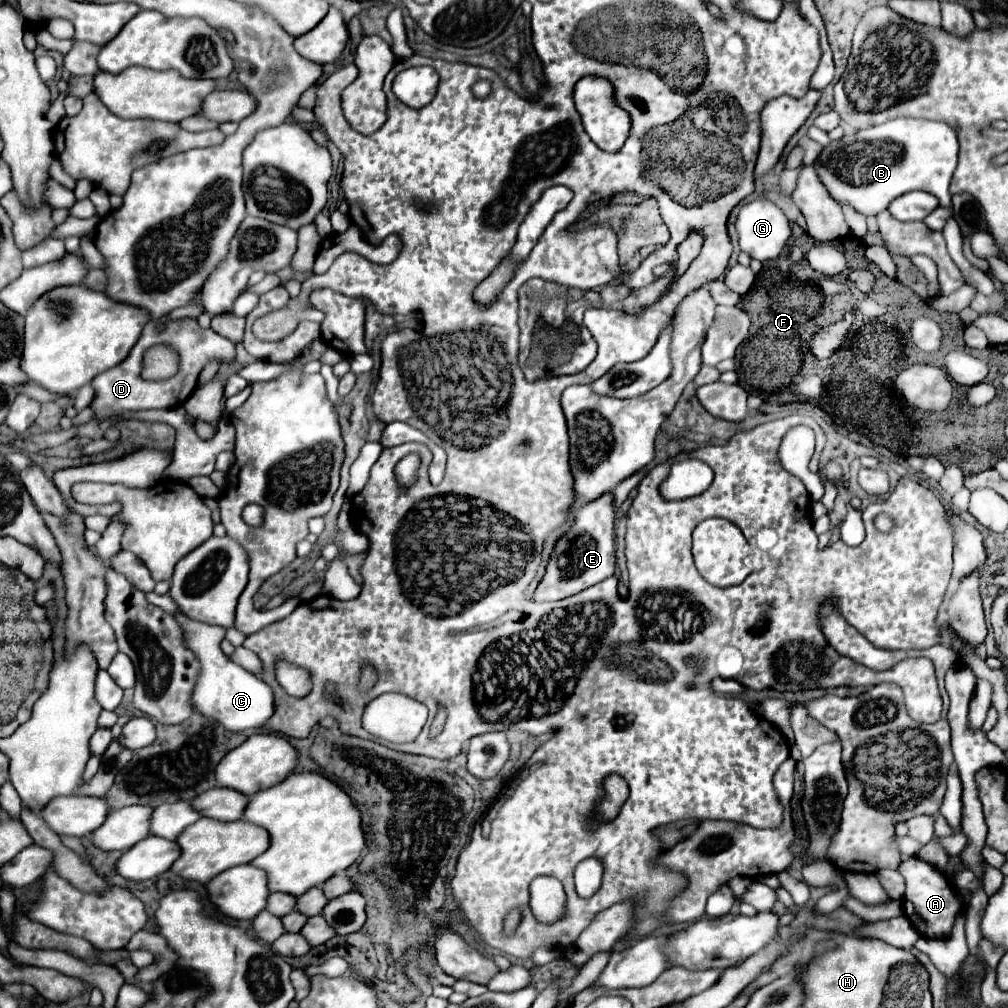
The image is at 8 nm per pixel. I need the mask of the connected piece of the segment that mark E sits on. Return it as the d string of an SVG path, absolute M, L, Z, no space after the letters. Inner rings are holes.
M613 490L605 492L597 500L591 500L591 504L585 504L577 510L577 520L571 526L571 530L557 542L545 578L537 586L533 600L535 602L551 602L561 600L573 594L579 594L581 590L595 586L603 582L605 578L613 576L615 572L615 550L613 550Z

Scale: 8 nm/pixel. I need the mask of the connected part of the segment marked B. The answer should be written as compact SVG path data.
M895 118L881 126L873 126L857 134L843 136L837 142L831 142L815 162L815 170L819 172L819 178L823 180L823 184L827 186L829 194L835 200L847 202L865 216L871 216L887 210L891 200L913 190L935 194L941 206L949 206L951 204L949 182L957 168L957 154L959 154L959 140L949 124L925 118Z

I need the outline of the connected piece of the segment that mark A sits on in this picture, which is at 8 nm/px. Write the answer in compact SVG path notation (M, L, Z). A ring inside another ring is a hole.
M909 858L901 864L899 872L905 876L905 882L907 882L907 890L903 896L903 908L905 908L907 918L915 924L917 932L931 940L949 940L955 918L963 914L965 910L965 904L959 902L957 890L949 884L945 874L941 874L939 870L935 870L923 860Z

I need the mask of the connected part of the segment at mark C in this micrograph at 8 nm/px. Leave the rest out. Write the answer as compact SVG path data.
M181 612L175 614L183 628L183 636L187 640L187 646L193 648L195 656L199 656L201 662L201 672L199 672L199 684L195 686L193 692L193 704L199 712L205 716L211 716L219 720L227 730L231 732L243 732L251 728L261 728L267 724L271 714L275 712L273 706L273 692L259 680L255 674L247 672L239 664L231 662L219 648L221 640L225 638L225 628L221 626L209 626L209 624L199 624Z

